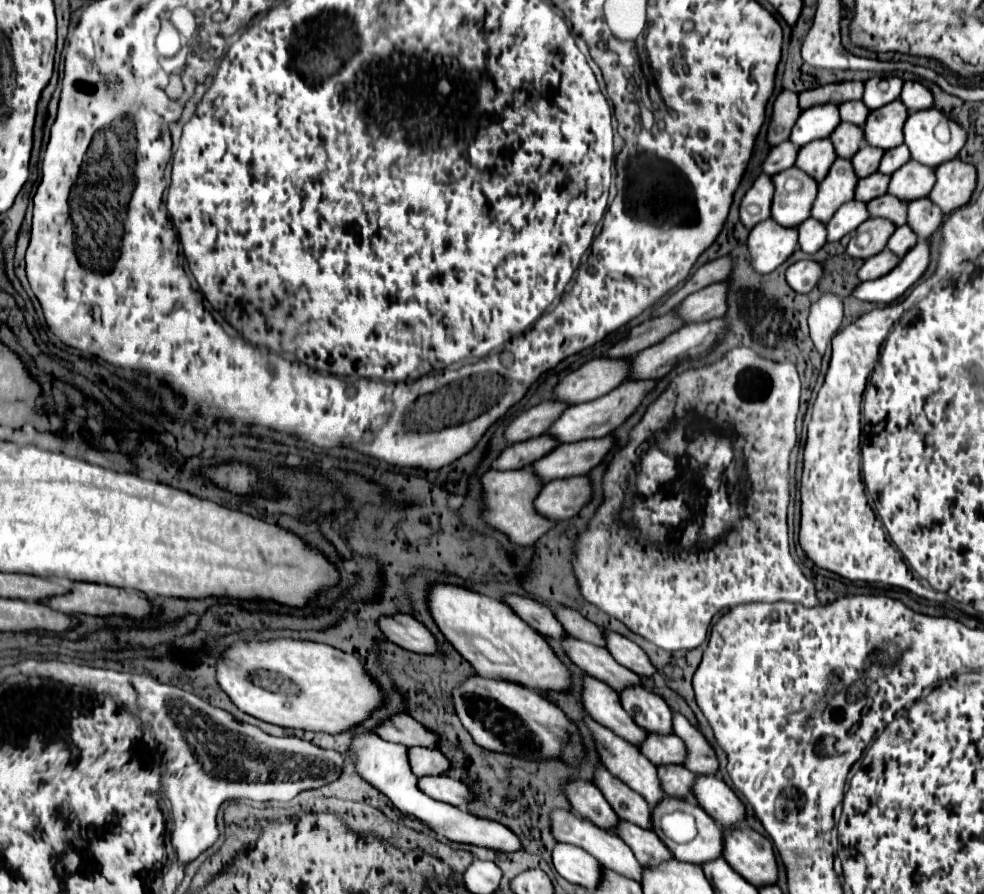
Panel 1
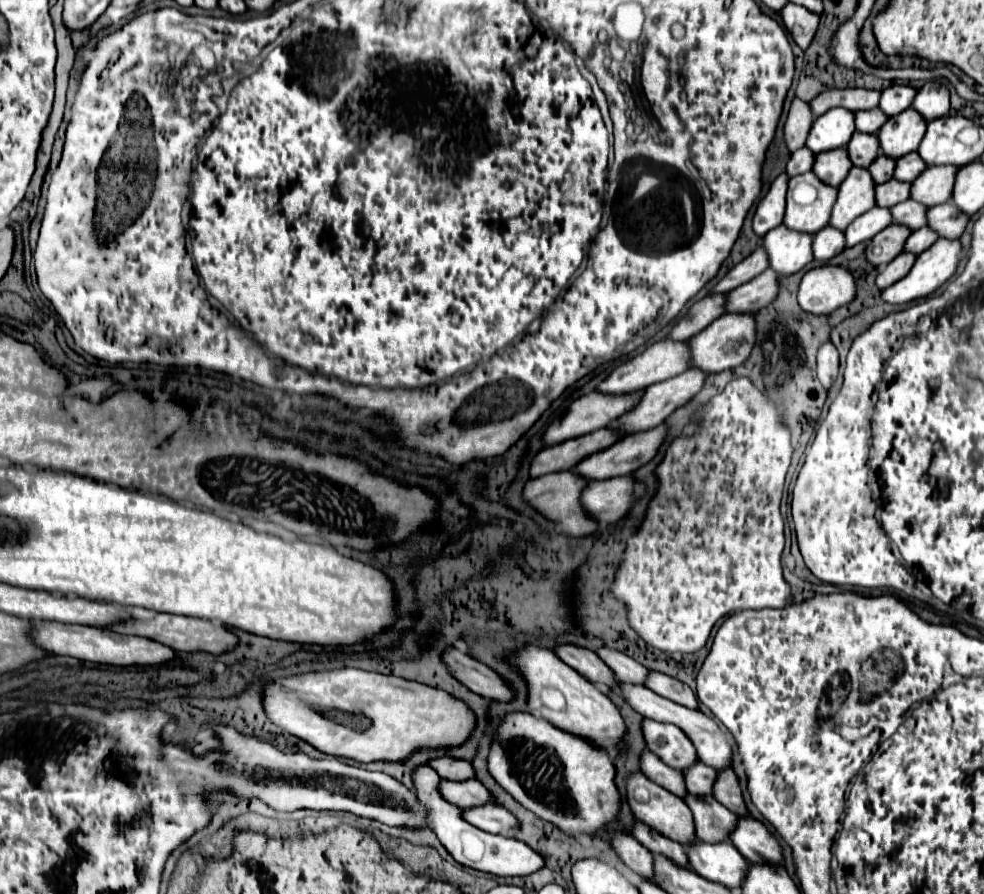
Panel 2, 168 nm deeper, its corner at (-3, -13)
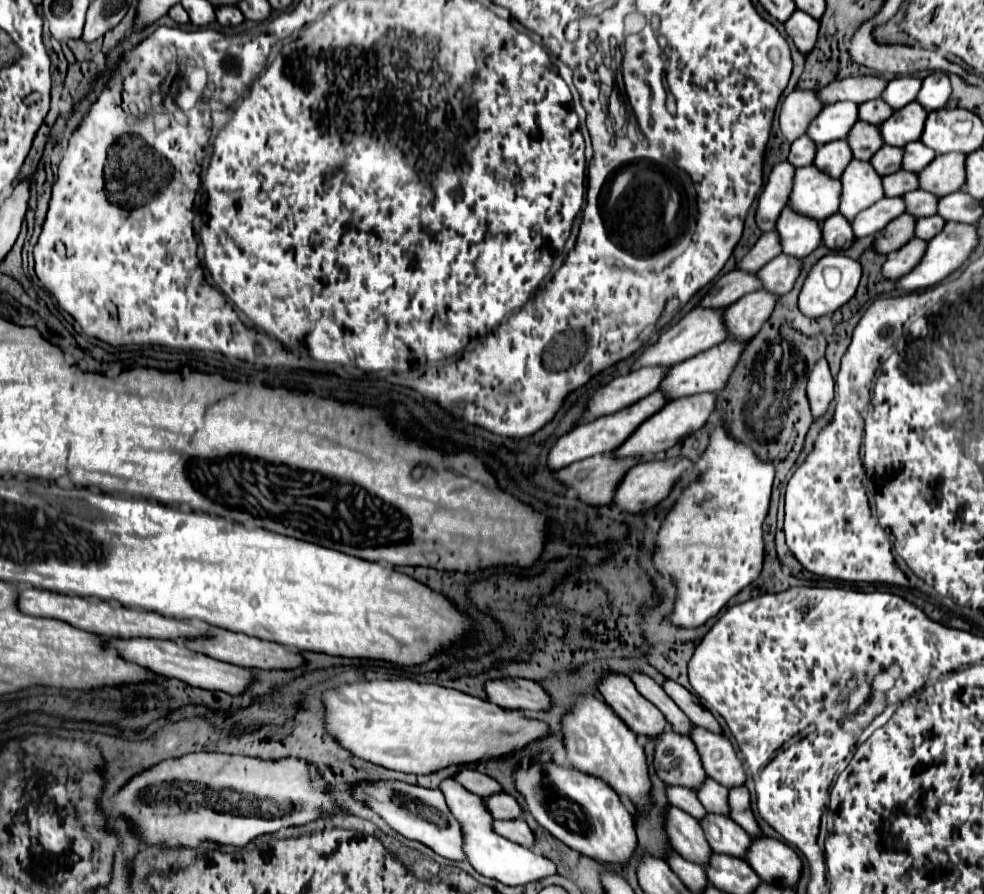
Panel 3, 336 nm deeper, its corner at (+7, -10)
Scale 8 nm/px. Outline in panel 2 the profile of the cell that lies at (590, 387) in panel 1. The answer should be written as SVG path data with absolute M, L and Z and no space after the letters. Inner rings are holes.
M663 339L659 343L653 343L651 347L647 347L641 355L637 355L635 359L619 365L601 385L599 391L603 393L631 393L637 389L647 389L653 383L665 381L669 377L675 377L679 373L683 373L691 363L691 353L689 353L689 341L673 341L673 339Z

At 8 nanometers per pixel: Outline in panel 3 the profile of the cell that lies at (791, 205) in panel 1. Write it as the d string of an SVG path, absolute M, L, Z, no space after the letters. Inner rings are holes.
M803 166L795 170L793 190L787 206L801 216L823 222L839 208L841 182L821 174L815 166Z

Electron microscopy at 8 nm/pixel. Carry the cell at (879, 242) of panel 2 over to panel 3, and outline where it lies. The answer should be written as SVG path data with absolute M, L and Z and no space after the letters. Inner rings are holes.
M901 214L899 218L891 220L875 238L873 250L879 254L889 254L913 238L915 220L909 214Z

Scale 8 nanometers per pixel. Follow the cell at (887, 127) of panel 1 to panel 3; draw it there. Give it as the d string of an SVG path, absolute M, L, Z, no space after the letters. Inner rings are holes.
M911 102L907 106L903 106L901 110L895 110L893 116L887 118L879 126L883 142L889 146L903 148L907 142L919 140L925 118L927 118L927 112L921 110L921 106L917 102Z

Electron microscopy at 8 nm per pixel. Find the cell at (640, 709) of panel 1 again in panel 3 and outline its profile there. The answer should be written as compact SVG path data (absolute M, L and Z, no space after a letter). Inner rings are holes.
M665 726L655 742L653 764L657 776L667 784L697 788L707 778L691 738L677 734L671 726Z

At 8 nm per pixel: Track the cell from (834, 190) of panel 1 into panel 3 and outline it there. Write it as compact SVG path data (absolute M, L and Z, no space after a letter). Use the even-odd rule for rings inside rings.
M851 160L839 180L843 186L839 214L843 214L847 220L853 220L857 212L873 206L885 196L881 176L869 162Z

